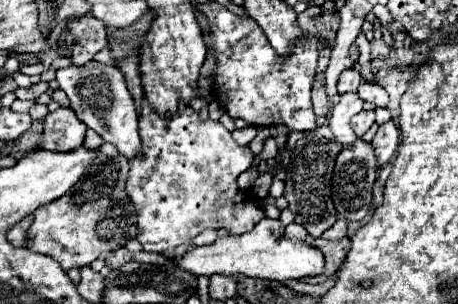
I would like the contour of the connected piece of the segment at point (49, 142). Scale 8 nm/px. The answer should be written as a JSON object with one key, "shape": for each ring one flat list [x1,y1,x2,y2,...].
{"shape":[[59,107,49,113,43,121,43,141,41,149,49,151,71,151,83,145,85,125,73,115,71,107]]}

